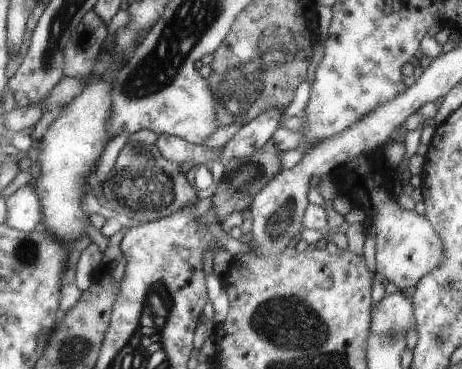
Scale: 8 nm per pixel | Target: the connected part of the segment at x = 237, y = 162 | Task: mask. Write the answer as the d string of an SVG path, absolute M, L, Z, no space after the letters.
M268 140L261 148L256 149L249 156L232 158L222 162L224 166L222 177L216 183L214 193L211 195L211 208L218 223L232 212L248 210L254 194L258 193L274 174L282 171L278 160L278 153L279 151L274 147L274 144Z

